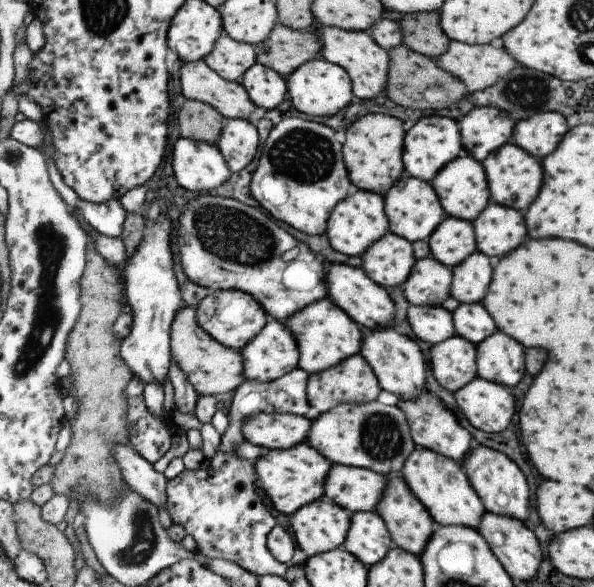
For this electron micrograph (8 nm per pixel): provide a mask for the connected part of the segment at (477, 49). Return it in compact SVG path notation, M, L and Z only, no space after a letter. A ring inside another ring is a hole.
M452 41L449 49L437 59L438 64L448 72L462 79L467 92L478 92L494 85L506 74L516 68L517 61L504 48L494 48L489 43L469 45L460 41Z

